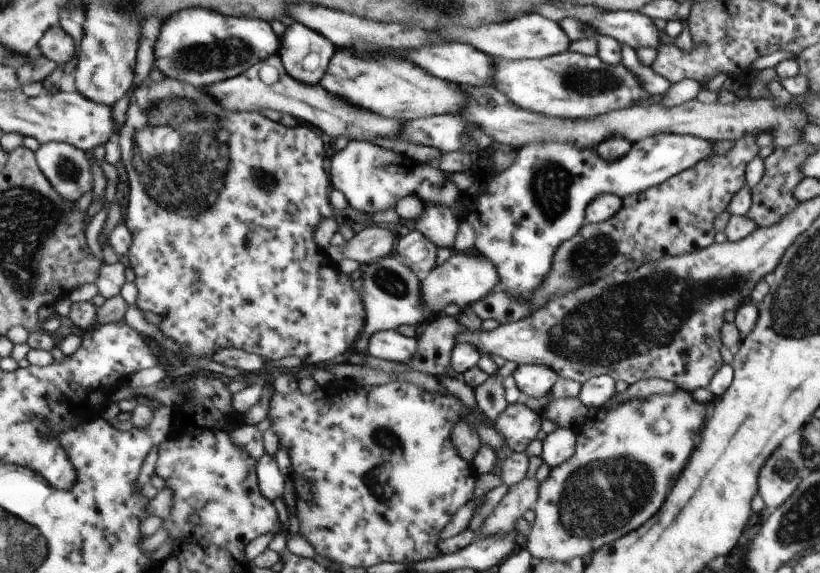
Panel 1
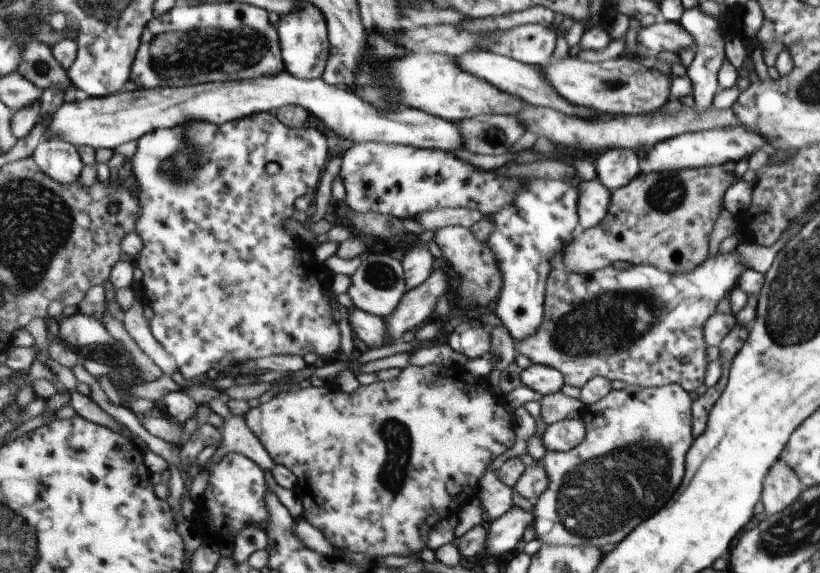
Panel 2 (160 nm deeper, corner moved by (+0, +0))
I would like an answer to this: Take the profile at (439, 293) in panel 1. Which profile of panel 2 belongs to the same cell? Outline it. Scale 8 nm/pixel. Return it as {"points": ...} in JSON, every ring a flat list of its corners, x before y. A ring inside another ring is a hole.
{"points":[[435,270,419,285,407,289,396,302,394,309,384,318,386,336,392,343,406,330,428,320,437,298,447,288,447,280,441,270]]}

